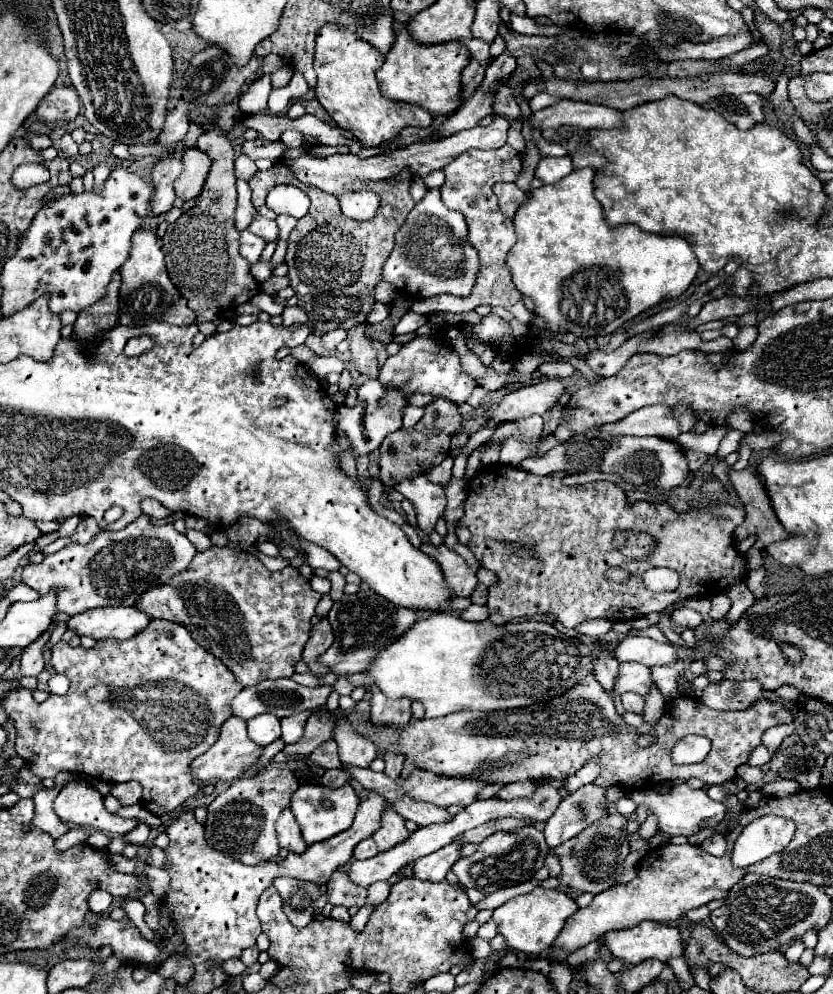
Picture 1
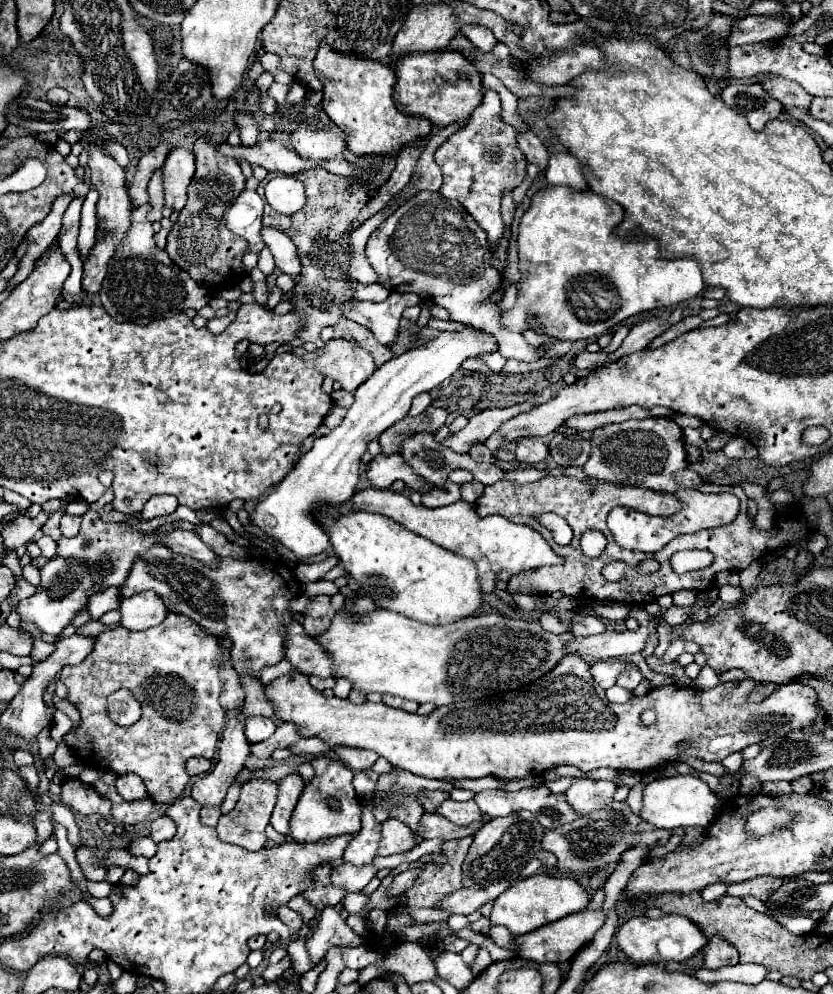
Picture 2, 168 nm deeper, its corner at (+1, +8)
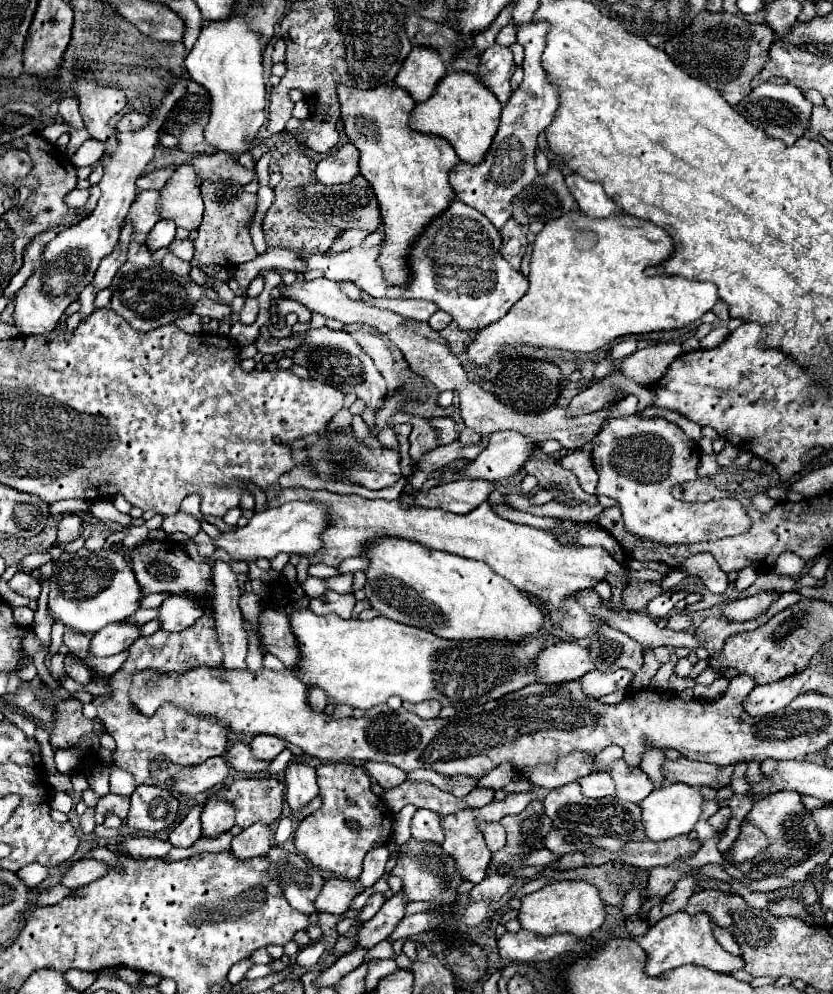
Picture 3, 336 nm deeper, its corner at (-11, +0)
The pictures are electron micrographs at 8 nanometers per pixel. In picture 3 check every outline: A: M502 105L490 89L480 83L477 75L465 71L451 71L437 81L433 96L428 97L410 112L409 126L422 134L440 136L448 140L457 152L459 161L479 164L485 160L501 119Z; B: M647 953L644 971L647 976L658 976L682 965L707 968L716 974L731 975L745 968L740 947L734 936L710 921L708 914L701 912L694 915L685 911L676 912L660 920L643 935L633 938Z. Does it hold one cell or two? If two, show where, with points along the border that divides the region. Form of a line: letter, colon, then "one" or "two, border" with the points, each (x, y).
A: one
B: two, border (712, 922), (710, 926), (713, 937), (726, 950), (740, 956)

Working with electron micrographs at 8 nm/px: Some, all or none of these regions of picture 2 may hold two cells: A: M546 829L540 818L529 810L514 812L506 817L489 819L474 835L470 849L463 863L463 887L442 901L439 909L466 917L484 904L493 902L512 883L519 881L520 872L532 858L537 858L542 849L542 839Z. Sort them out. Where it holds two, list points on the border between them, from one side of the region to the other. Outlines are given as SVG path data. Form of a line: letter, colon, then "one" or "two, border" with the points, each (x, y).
A: two, border (512, 882), (500, 880), (485, 886), (463, 887)

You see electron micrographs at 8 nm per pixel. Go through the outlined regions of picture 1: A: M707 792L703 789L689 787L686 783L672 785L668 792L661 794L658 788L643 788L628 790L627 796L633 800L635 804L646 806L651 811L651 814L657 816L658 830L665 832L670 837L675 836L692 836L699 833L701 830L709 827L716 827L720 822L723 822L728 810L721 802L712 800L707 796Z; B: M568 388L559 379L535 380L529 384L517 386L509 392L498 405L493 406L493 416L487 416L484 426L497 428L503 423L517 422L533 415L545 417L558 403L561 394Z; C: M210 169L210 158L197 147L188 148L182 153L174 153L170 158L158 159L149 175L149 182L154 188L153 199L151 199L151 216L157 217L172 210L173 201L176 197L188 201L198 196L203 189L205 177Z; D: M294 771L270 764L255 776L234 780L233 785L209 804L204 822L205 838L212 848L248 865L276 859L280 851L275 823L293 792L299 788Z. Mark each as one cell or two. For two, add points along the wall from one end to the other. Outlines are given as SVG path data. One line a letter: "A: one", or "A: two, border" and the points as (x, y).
A: one
B: one
C: two, border (181, 153), (181, 170), (173, 181), (173, 190), (176, 196)
D: one

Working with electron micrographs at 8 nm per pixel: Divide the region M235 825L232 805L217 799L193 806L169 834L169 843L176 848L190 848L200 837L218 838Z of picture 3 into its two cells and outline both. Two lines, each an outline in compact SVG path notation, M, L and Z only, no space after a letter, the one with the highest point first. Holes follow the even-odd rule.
M208 799L201 812L201 837L218 838L235 825L232 805L217 799Z
M198 803L193 806L189 814L180 823L174 825L174 830L169 834L169 843L172 844L172 847L190 848L201 837L201 812L203 805L203 803Z

